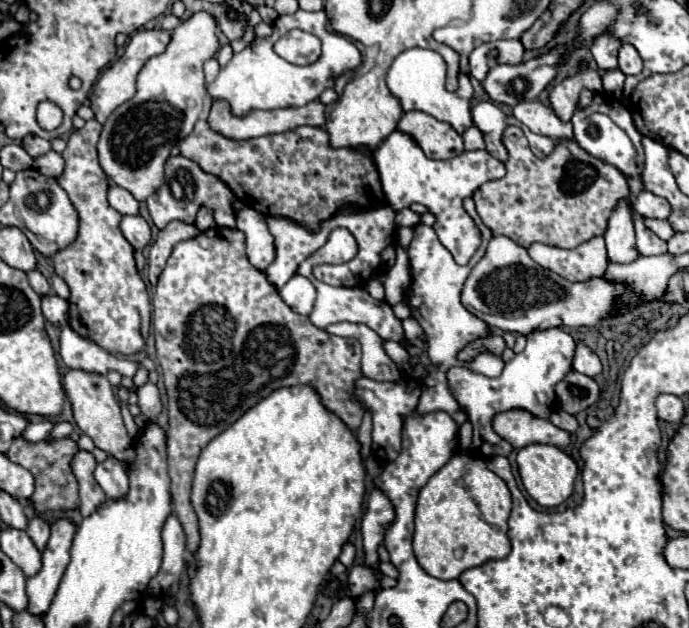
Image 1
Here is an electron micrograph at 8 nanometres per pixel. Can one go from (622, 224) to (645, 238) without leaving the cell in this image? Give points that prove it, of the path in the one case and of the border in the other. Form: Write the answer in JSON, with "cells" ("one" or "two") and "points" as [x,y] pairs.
{"cells":"two","points":[[635,213],[635,218],[633,219],[633,221],[635,228],[636,248],[638,249],[640,256]]}

